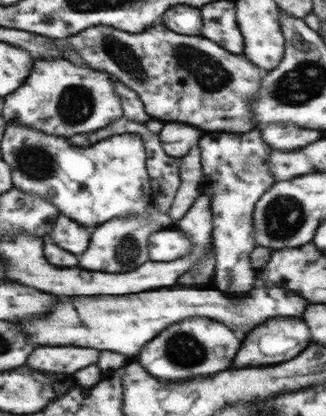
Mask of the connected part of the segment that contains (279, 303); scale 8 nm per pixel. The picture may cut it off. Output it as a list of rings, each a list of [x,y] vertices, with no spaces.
[[[256,281],[254,291],[244,297],[226,297],[216,289],[160,289],[140,295],[106,295],[106,297],[74,297],[58,303],[48,317],[20,321],[22,329],[38,347],[92,347],[100,351],[116,351],[126,359],[136,360],[139,353],[158,337],[166,327],[190,317],[208,317],[232,327],[232,331],[248,333],[258,323],[270,317],[300,317],[306,299],[282,287],[264,287]]]

